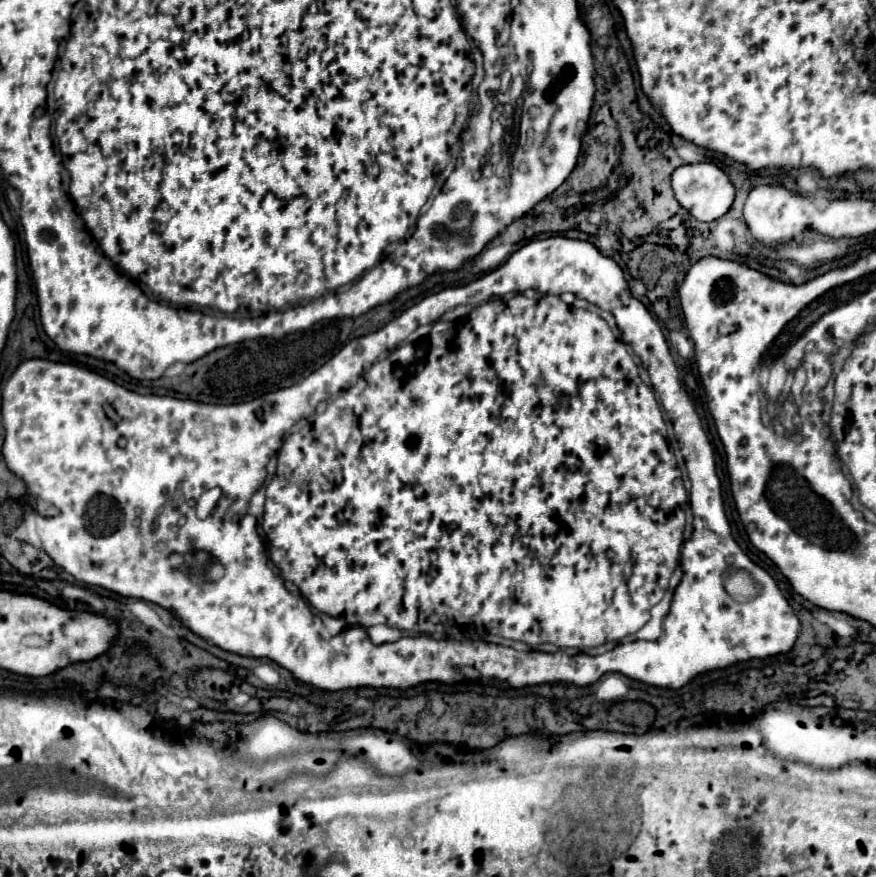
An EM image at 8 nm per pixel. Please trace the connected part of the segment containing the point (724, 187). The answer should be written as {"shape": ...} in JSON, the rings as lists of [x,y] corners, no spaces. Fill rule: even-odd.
{"shape":[[[710,162],[678,166],[672,172],[670,180],[672,180],[674,196],[680,202],[680,206],[686,208],[700,222],[712,222],[712,220],[724,216],[734,202],[734,186],[732,186],[730,178],[718,166],[714,166]]]}

